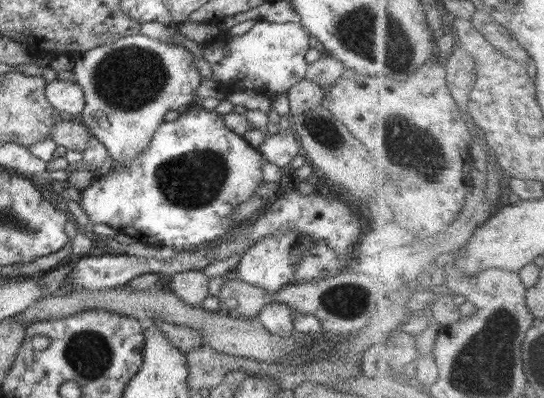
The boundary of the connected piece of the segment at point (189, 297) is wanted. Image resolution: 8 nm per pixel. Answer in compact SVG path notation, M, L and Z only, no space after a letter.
M193 270L171 276L171 292L176 294L185 304L201 307L208 296L209 278L203 271Z

